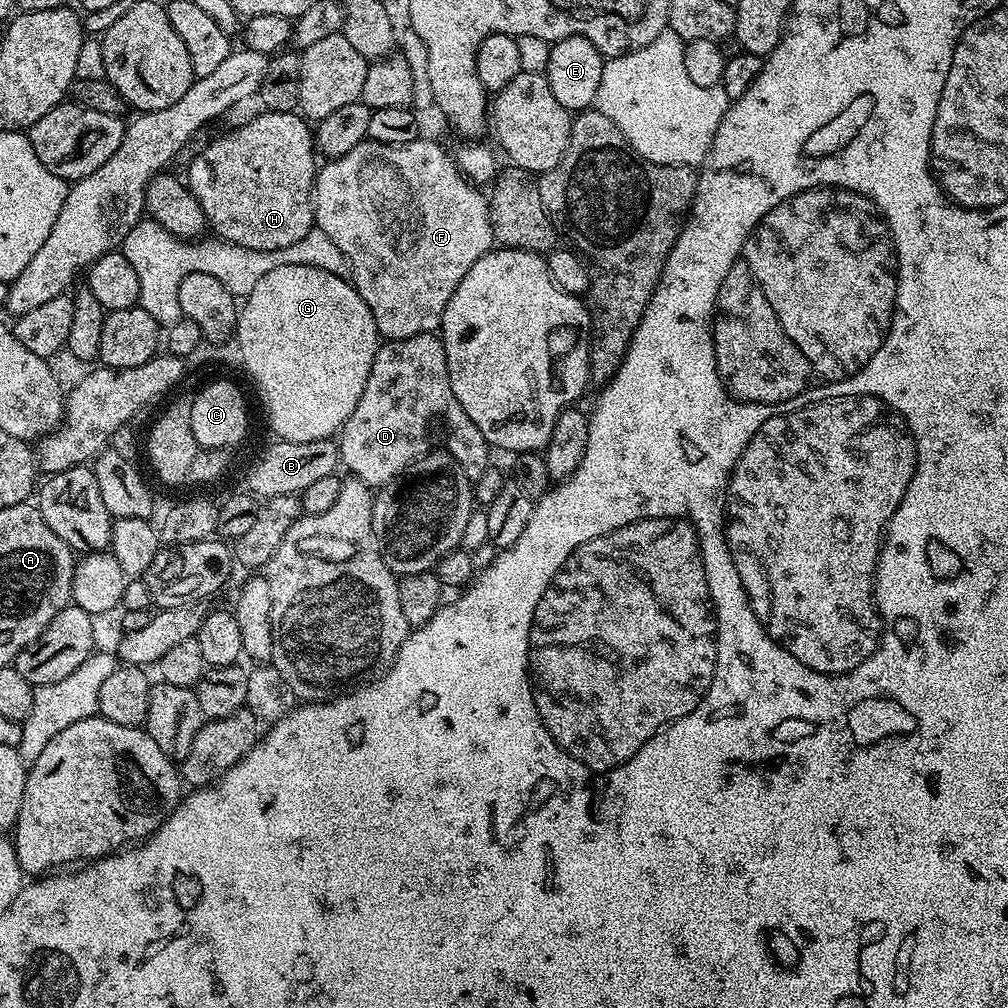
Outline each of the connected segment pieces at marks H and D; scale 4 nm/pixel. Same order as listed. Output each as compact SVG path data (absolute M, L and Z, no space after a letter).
M261 111L261 116L237 126L233 132L212 140L192 156L186 185L205 212L207 227L221 240L250 250L278 250L299 242L314 227L314 185L318 153L309 121L296 112Z
M427 332L414 338L384 340L374 354L362 398L338 433L340 464L348 467L355 479L379 490L417 459L416 443L423 438L428 423L436 419L448 427L447 451L475 482L490 465L490 446L482 438L482 430L470 422L470 414L462 410L462 402L454 398L443 339Z

